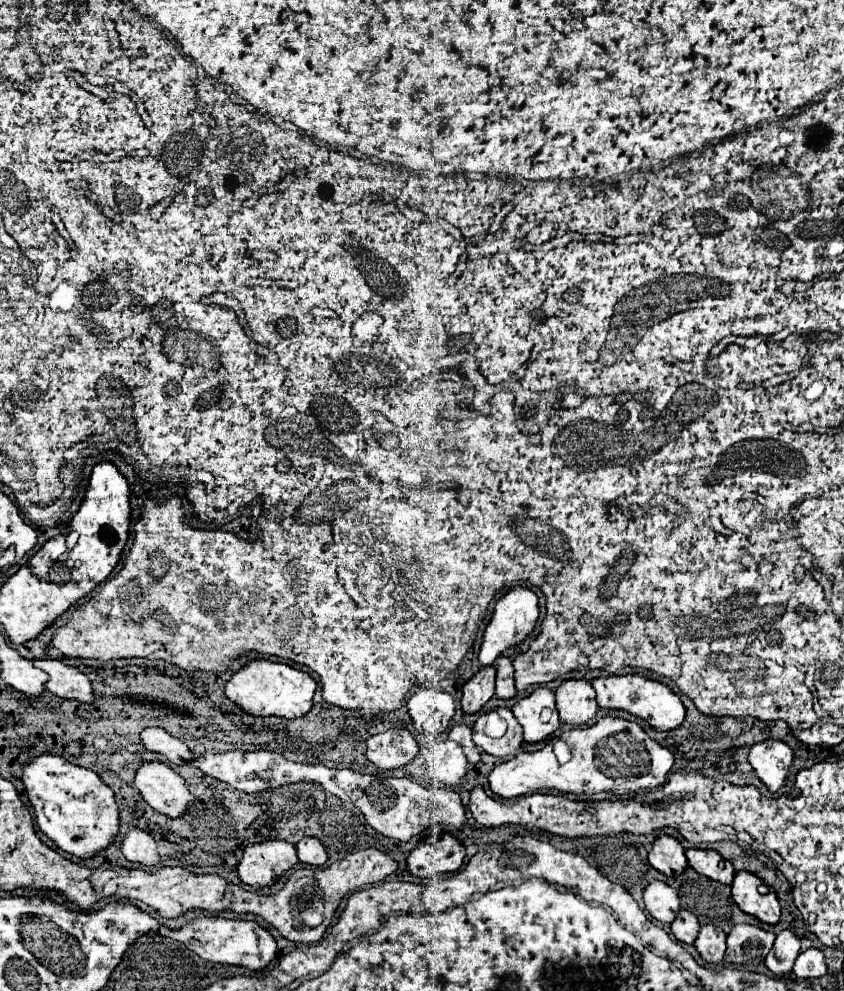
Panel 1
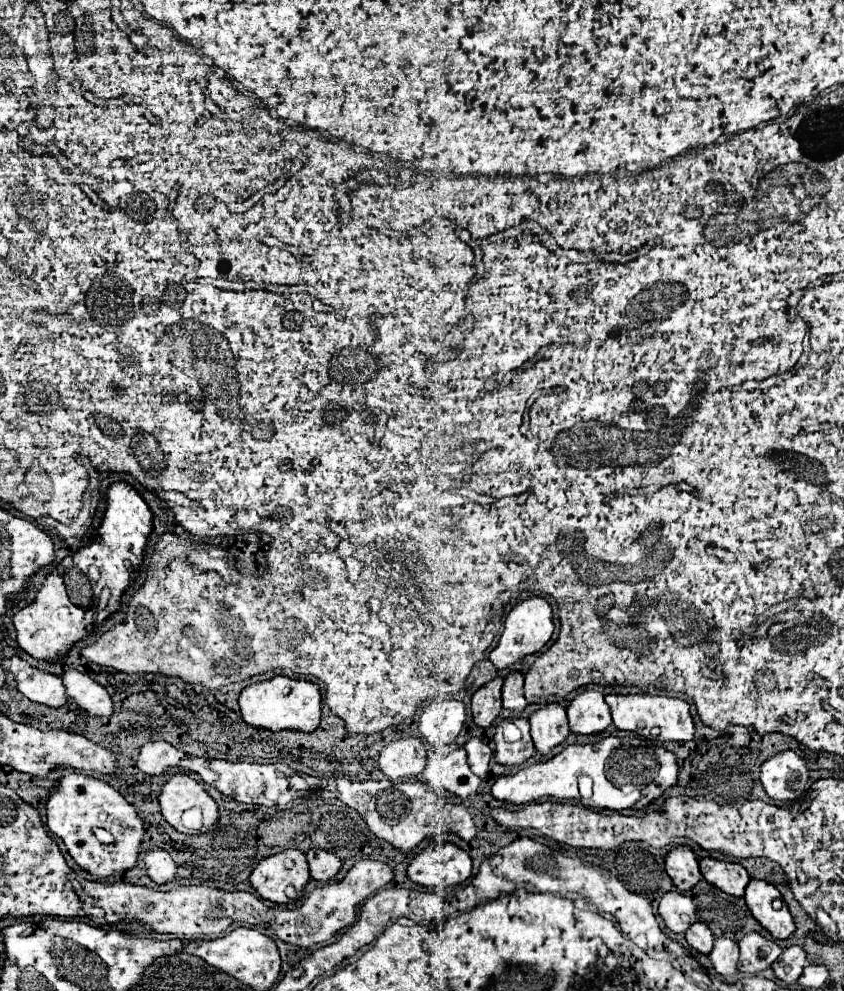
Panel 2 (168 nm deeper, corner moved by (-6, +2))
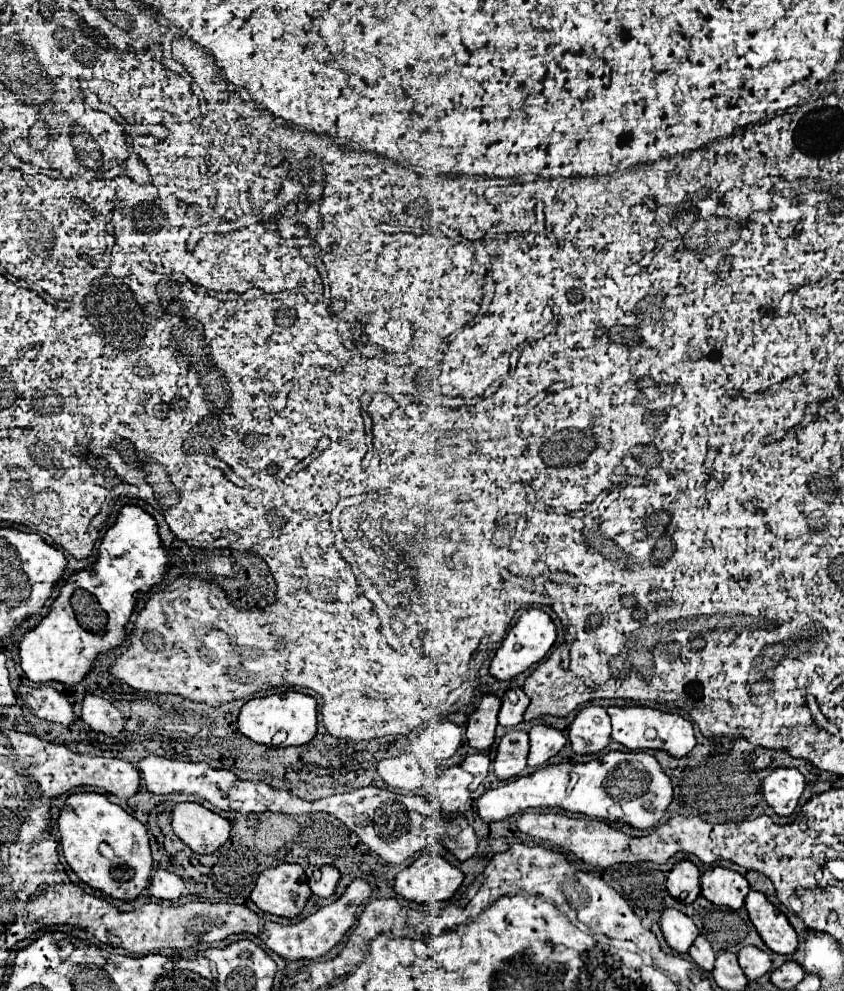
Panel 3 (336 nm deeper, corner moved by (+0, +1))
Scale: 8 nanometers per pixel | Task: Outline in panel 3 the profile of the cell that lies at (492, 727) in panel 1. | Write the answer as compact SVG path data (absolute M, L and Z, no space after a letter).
M509 730L497 748L497 758L493 762L495 776L499 780L511 780L519 776L527 766L529 736L521 730Z

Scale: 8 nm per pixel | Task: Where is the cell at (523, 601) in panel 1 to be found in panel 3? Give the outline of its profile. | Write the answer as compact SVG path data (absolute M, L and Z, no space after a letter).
M527 610L523 612L523 616L519 618L519 622L509 630L507 638L503 640L503 646L497 650L493 662L491 662L491 676L495 676L497 680L511 680L515 678L517 674L525 672L529 666L541 662L547 652L551 650L551 646L555 644L557 640L557 628L553 624L553 620L543 612L543 610Z

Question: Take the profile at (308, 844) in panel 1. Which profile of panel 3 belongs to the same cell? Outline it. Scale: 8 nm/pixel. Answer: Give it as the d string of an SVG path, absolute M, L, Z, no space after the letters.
M309 866L307 868L307 878L309 878L309 886L313 890L315 896L319 898L329 898L339 884L339 870L335 866Z

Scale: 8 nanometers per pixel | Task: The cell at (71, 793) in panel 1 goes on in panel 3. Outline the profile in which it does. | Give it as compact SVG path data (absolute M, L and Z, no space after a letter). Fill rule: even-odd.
M95 792L69 796L59 814L59 836L67 864L87 886L123 902L135 902L145 896L153 868L147 828L121 806L109 802L107 796ZM101 842L107 842L113 848L117 862L99 854L97 848Z

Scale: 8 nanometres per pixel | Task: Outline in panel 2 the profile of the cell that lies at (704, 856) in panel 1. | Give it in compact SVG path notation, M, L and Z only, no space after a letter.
M713 857L699 859L699 867L703 873L703 879L711 885L719 887L721 891L741 897L745 891L745 885L749 883L749 875L743 865L731 863L731 861L719 861Z

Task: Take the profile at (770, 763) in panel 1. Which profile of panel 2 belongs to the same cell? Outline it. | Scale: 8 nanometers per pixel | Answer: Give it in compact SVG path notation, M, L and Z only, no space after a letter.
M793 751L775 753L761 765L761 785L775 801L795 801L801 797L809 781L805 761Z

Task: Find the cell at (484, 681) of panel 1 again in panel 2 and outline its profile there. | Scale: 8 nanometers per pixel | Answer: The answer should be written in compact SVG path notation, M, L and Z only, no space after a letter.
M495 677L473 693L471 711L473 711L473 721L479 727L489 727L493 723L493 719L499 715L499 711L501 711L501 685L503 685L503 679Z

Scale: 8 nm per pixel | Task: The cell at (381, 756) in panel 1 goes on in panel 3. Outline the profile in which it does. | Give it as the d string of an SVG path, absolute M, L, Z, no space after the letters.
M401 754L379 762L377 772L387 786L403 792L413 792L423 782L423 772L411 754Z

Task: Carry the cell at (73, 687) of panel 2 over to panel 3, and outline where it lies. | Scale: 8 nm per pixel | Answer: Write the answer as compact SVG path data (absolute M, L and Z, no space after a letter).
M95 694L85 696L81 718L91 730L101 732L111 738L117 738L125 730L123 714L111 702L107 702Z

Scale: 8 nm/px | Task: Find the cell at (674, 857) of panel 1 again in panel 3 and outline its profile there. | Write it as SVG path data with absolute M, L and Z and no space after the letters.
M681 860L667 876L667 890L675 900L681 900L683 904L691 904L701 894L699 878L701 872L697 870L697 866L689 860Z

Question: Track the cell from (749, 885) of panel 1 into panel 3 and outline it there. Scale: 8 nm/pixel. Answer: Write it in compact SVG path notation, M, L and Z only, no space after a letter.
M755 890L749 892L745 908L755 930L759 932L759 936L771 952L795 954L797 934L781 910L777 910L761 892Z

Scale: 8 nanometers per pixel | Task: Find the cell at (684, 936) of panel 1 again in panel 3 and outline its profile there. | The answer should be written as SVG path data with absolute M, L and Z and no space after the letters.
M699 936L699 938L693 942L693 946L691 946L691 950L689 950L689 956L691 956L703 970L707 970L707 972L713 970L715 952L711 950L711 944L709 944L703 936Z

